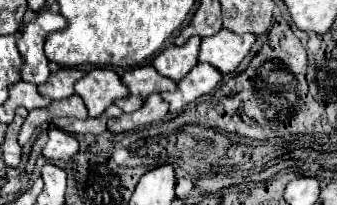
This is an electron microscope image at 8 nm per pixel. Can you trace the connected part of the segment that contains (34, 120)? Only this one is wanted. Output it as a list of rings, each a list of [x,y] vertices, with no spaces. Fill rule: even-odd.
[[[32,109],[32,111],[28,113],[28,117],[26,117],[26,123],[22,125],[20,135],[18,135],[20,145],[26,145],[26,143],[30,141],[30,137],[32,137],[32,133],[34,133],[40,125],[44,125],[46,119],[50,121],[50,111],[48,111],[48,109]]]

